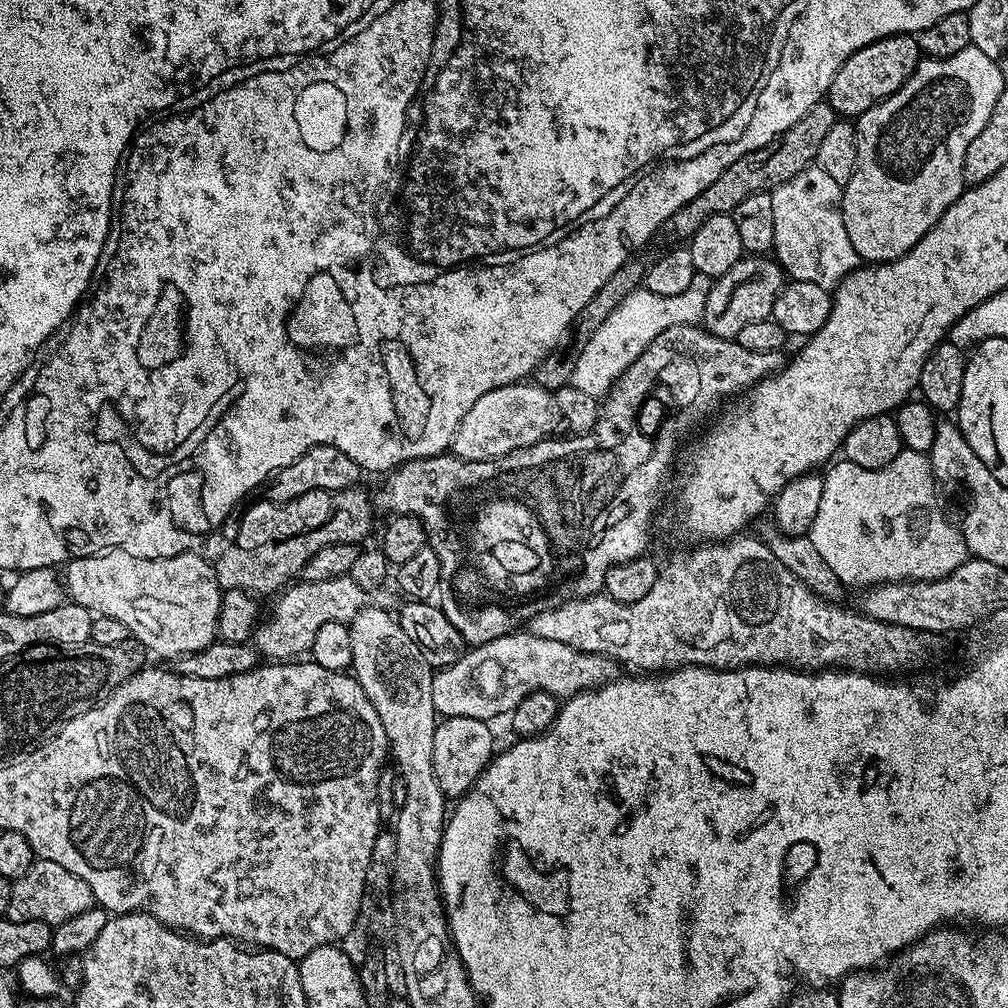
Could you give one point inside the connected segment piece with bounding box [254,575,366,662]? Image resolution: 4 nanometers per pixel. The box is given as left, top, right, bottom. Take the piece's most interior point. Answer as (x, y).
(301, 610)

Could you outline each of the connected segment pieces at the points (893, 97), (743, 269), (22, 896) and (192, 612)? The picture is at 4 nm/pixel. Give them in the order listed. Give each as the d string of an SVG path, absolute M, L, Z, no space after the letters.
M971 46L966 50L958 50L958 54L950 54L950 58L942 58L941 60L921 59L919 66L914 70L914 74L910 74L910 78L897 92L890 94L870 110L866 110L855 121L856 137L858 138L858 158L850 182L843 185L842 188L842 207L844 209L846 234L850 234L850 242L854 242L854 250L860 256L861 261L887 262L896 260L902 254L909 252L935 226L938 218L942 218L942 214L946 214L948 207L964 192L966 187L964 183L966 146L970 146L970 142L974 142L974 138L978 138L978 130L982 130L982 126L986 126L986 122L990 118L990 110L994 110L994 102L998 102L998 98L1006 90L1004 72L999 68L1000 66L997 61L992 60L986 54L982 54L982 50Z
M764 254L745 255L737 264L730 266L726 274L715 277L709 297L706 298L703 329L710 335L733 339L738 330L743 330L750 322L769 319L772 315L774 298L778 298L785 283L786 273L775 259Z
M37 859L22 874L22 878L12 881L10 890L10 906L7 919L14 922L46 922L58 925L66 922L66 918L74 918L74 914L82 914L82 910L90 910L94 906L92 891L78 874L70 874L66 866L58 866L58 862Z
M113 548L93 556L83 556L77 560L69 560L63 569L64 591L71 603L82 606L88 612L106 618L118 618L118 622L122 622L122 626L126 626L129 633L149 653L157 652L160 656L170 658L186 656L218 640L222 589L215 577L213 565L208 560L204 561L198 553L199 551L189 550L177 556L163 556L151 560L125 552L122 548Z

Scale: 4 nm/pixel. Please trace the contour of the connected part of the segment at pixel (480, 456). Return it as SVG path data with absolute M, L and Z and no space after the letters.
M517 382L507 384L501 388L490 390L466 410L466 418L458 426L458 430L452 439L451 455L459 460L496 460L499 456L510 454L519 448L534 446L539 440L547 440L553 435L552 427L557 427L556 397L545 388L540 388L534 382Z

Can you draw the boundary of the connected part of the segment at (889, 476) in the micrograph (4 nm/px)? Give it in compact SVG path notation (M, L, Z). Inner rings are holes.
M904 448L894 462L877 469L863 468L840 458L823 473L823 478L822 503L818 505L818 514L814 514L810 537L818 554L822 554L823 561L834 570L842 585L871 586L893 584L899 580L941 580L969 559L963 531L944 517L938 505L932 504L936 500L938 481L931 459L925 453Z

